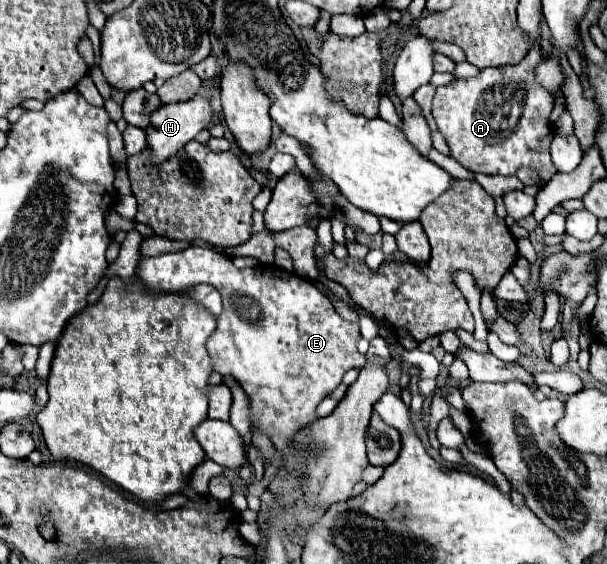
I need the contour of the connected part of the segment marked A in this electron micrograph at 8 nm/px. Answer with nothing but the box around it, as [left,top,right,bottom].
[432,50,558,186]

